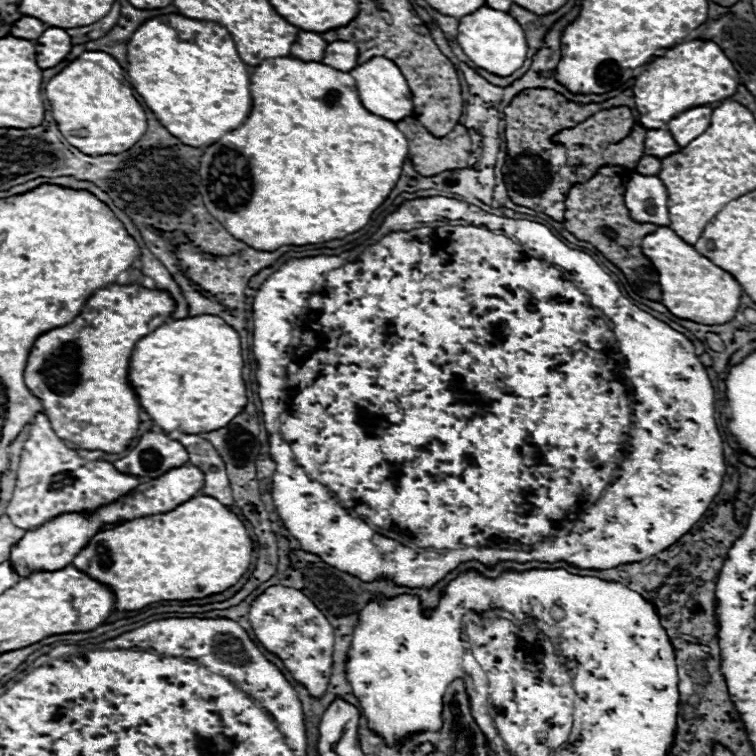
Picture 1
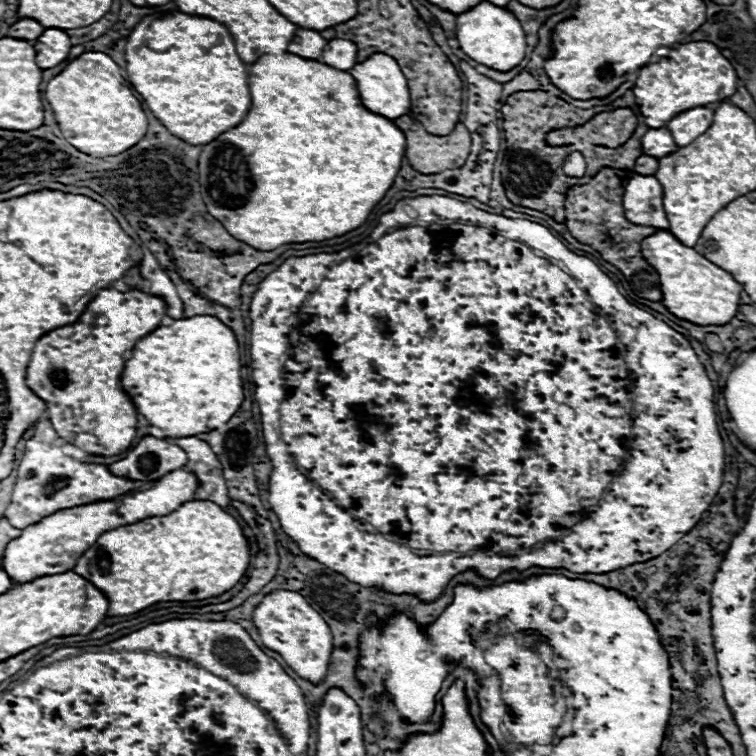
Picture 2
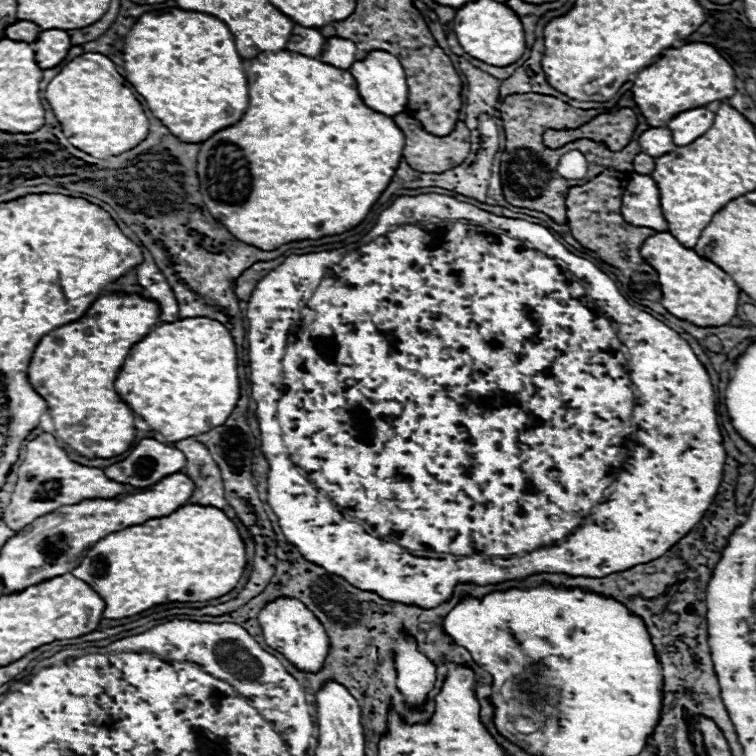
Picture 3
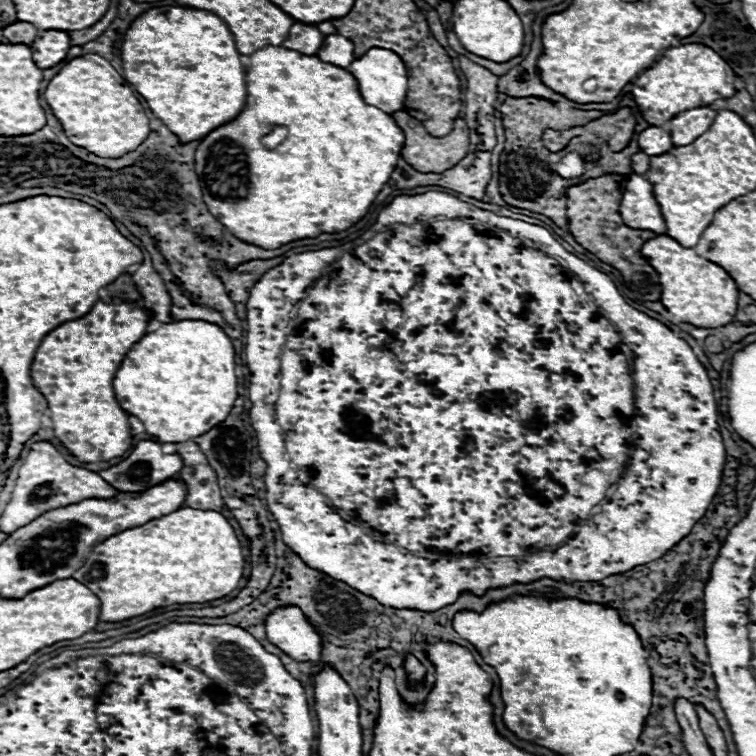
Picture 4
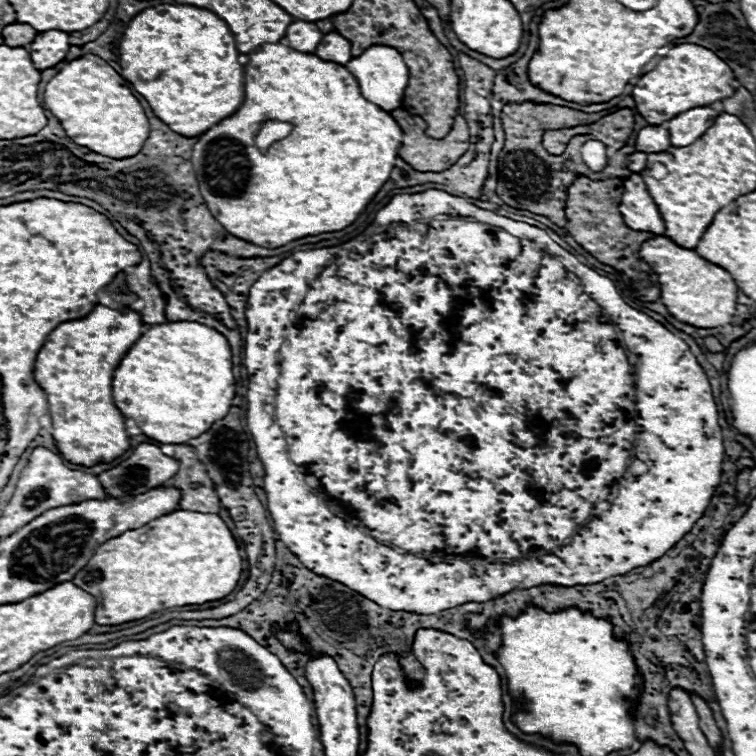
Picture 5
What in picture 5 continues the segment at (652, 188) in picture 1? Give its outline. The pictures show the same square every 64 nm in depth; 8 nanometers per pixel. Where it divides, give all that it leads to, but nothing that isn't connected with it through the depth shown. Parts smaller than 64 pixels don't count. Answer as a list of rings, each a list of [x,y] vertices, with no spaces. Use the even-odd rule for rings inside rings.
[[[630,174],[624,180],[620,214],[624,214],[624,222],[628,222],[632,230],[664,234],[664,220],[660,218],[660,210],[656,202],[652,202],[646,182],[640,174]]]

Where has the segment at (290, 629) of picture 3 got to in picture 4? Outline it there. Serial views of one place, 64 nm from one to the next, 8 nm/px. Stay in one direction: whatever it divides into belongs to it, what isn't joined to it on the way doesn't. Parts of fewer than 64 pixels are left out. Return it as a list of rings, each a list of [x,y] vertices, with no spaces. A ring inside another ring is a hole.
[[[298,606],[276,608],[264,622],[268,640],[290,658],[312,664],[320,662],[322,638]]]

